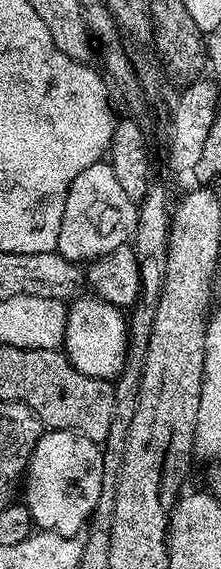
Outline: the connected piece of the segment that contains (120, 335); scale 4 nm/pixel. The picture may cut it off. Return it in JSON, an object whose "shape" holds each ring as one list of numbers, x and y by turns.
{"shape":[[94,303,79,304,68,311,62,351,66,352,70,364,81,370,81,374,98,380,114,381,122,374,126,364,128,317,119,313,122,311,116,305]]}

